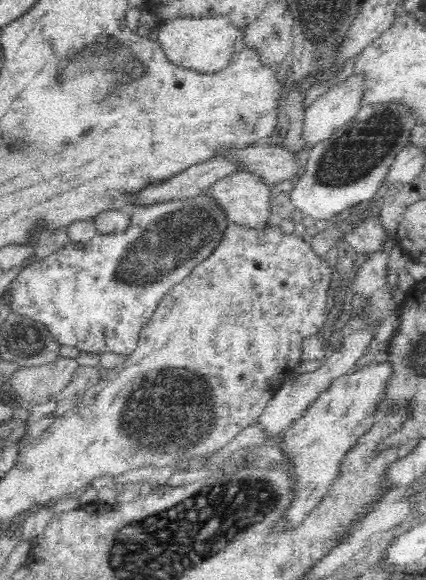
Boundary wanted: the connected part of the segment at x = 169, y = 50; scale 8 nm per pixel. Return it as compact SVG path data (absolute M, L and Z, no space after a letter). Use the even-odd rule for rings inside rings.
M188 16L164 22L159 28L158 42L174 65L198 70L202 74L212 74L229 66L238 36L239 30L229 17Z

